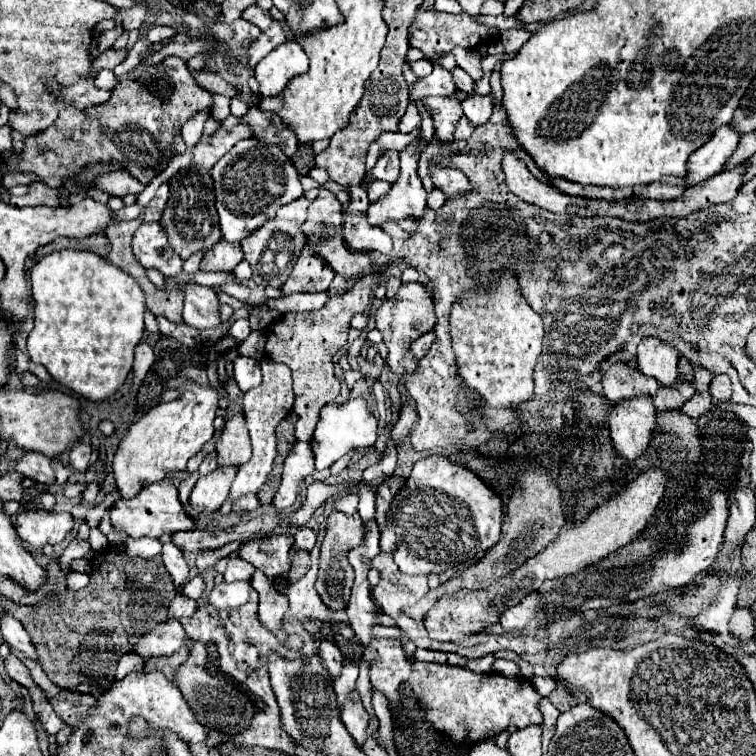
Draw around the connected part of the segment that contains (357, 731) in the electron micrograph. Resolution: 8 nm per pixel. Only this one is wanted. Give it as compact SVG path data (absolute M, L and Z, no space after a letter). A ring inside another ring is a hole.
M353 700L345 702L345 706L341 706L341 720L347 726L349 734L353 736L353 740L357 742L357 746L363 748L365 728L367 728L367 720L369 720L367 710L363 708L363 704L359 700L357 702L353 702Z

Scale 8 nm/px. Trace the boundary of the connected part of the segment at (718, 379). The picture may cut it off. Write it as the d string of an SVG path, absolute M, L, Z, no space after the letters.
M715 374L713 380L711 380L711 386L709 386L709 394L711 394L711 402L715 406L727 402L731 398L731 380L727 374Z

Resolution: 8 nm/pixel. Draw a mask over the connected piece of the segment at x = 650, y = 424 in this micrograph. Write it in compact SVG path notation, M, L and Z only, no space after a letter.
M641 394L641 398L629 398L613 404L607 412L607 426L611 430L615 450L633 462L647 448L651 432L657 428L651 398Z

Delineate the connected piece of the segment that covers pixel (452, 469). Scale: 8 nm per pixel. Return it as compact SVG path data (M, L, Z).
M435 454L435 456L427 456L427 458L421 458L419 462L415 462L411 476L407 478L405 486L399 490L397 498L393 498L393 502L391 502L389 522L385 524L385 530L381 530L381 550L393 554L397 568L399 568L401 572L405 572L405 574L439 574L439 572L447 570L445 564L449 564L449 562L461 564L461 562L465 562L465 560L475 558L479 552L485 552L485 550L489 550L491 546L495 546L497 540L499 540L499 536L501 536L502 516L503 504L501 498L499 498L475 472L471 472L471 470L465 468L465 466L453 464L453 462L451 462L449 458L445 458L445 456L437 456L437 454Z

